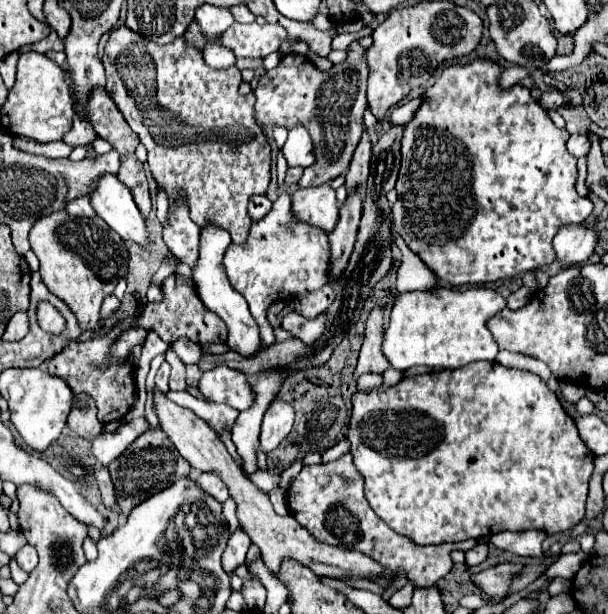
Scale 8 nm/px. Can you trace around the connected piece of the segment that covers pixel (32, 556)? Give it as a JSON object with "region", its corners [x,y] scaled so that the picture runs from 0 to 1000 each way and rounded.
{"region":[[[43,886],[39,893],[30,896],[26,915],[30,915],[30,922],[33,922],[39,932],[53,932],[53,928],[59,925],[59,919],[63,919],[63,902],[59,902],[59,896],[56,896],[49,886]]]}

